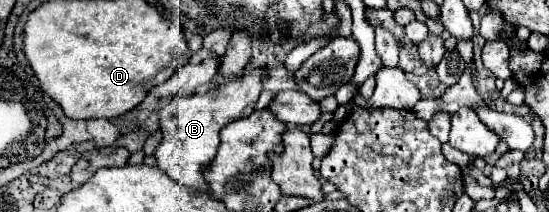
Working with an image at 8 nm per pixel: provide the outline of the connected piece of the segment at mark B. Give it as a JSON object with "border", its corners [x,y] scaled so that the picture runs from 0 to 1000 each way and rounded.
{"border":[[[463,321],[459,340],[441,349],[430,377],[397,396],[368,443],[353,443],[339,462],[321,453],[306,500],[291,509],[288,557],[299,651],[281,717],[288,745],[288,792],[335,877],[379,896],[368,811],[386,755],[386,736],[393,736],[393,708],[401,689],[401,613],[415,575],[455,547],[463,528],[463,491],[477,434],[481,358],[485,358],[481,321]]]}

